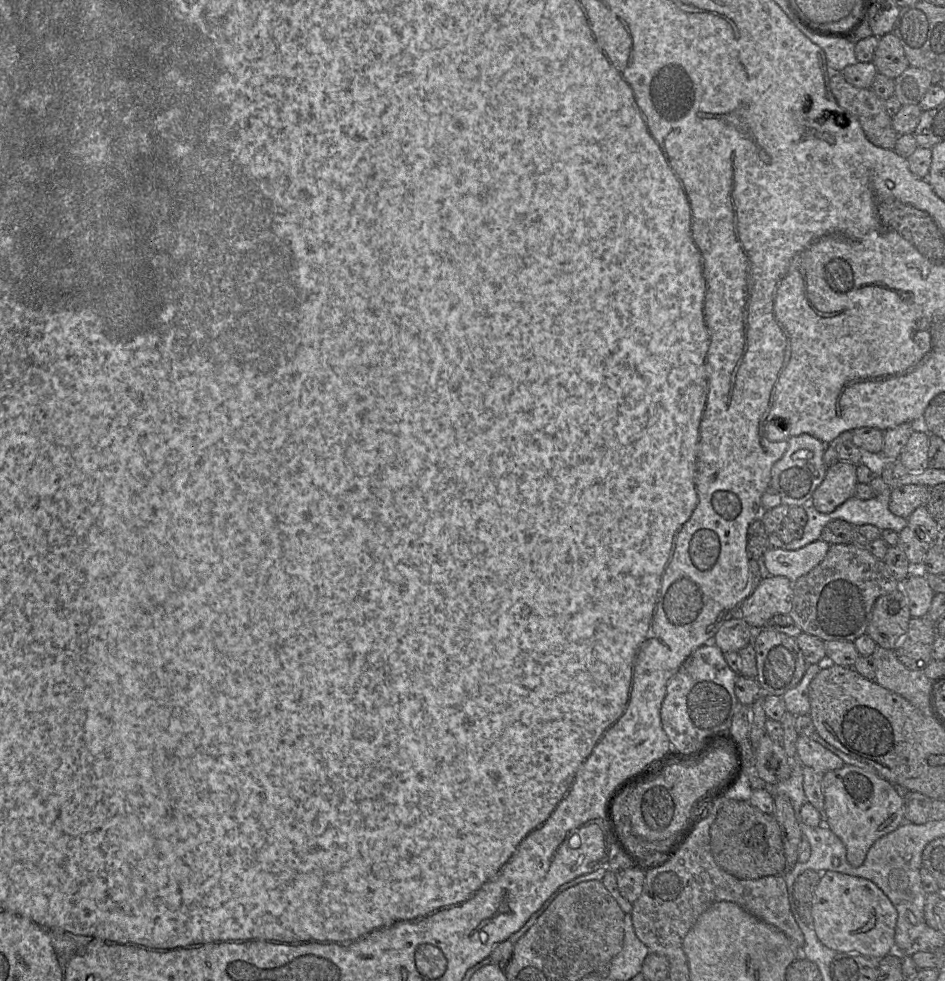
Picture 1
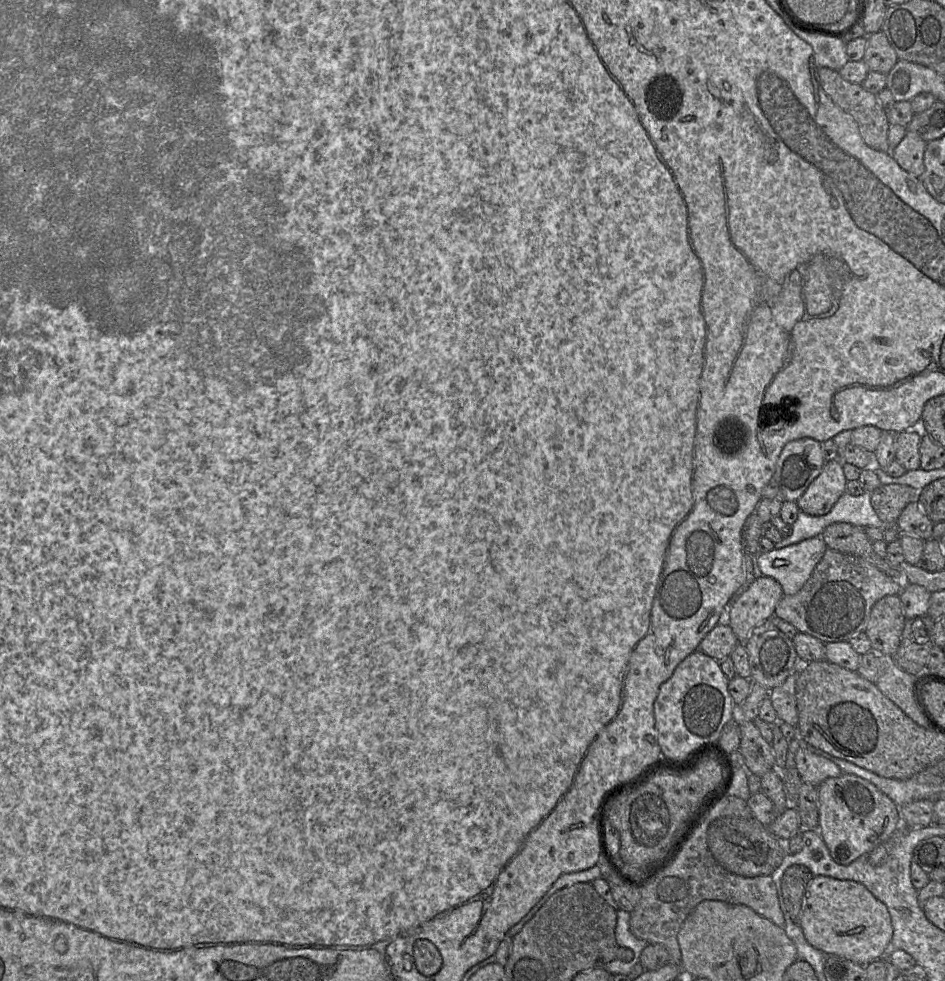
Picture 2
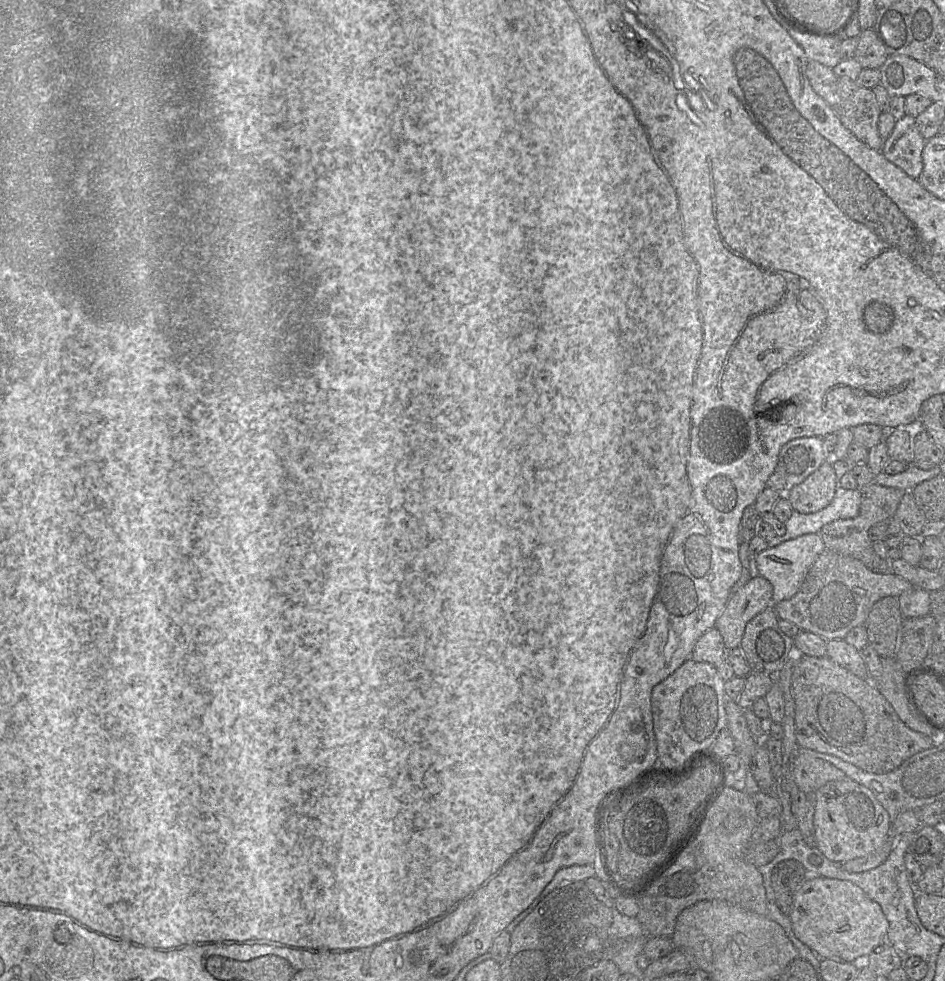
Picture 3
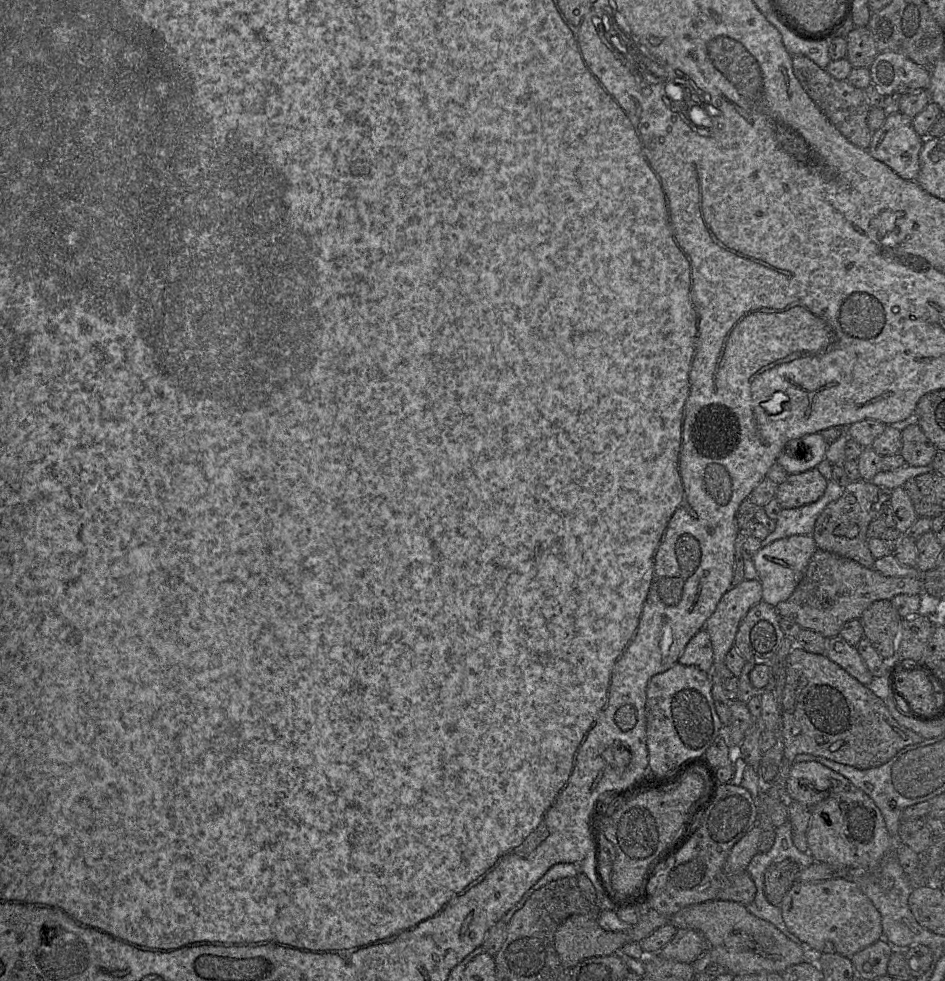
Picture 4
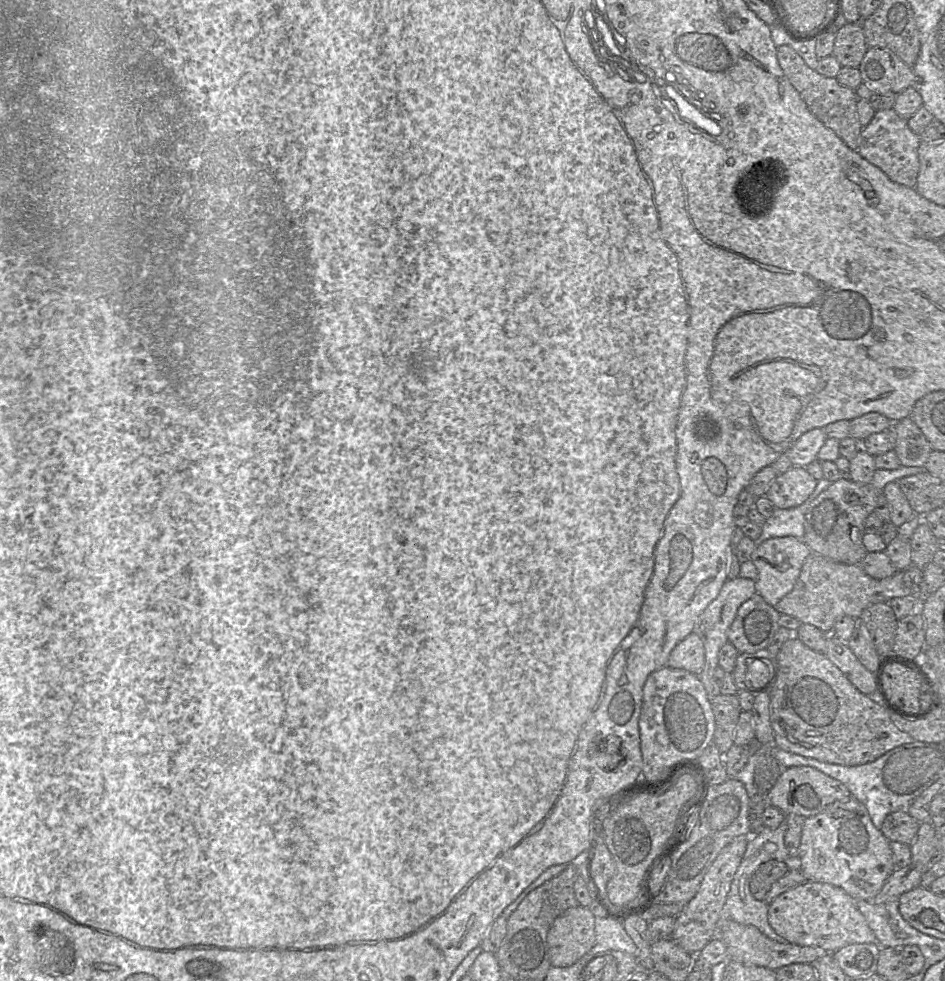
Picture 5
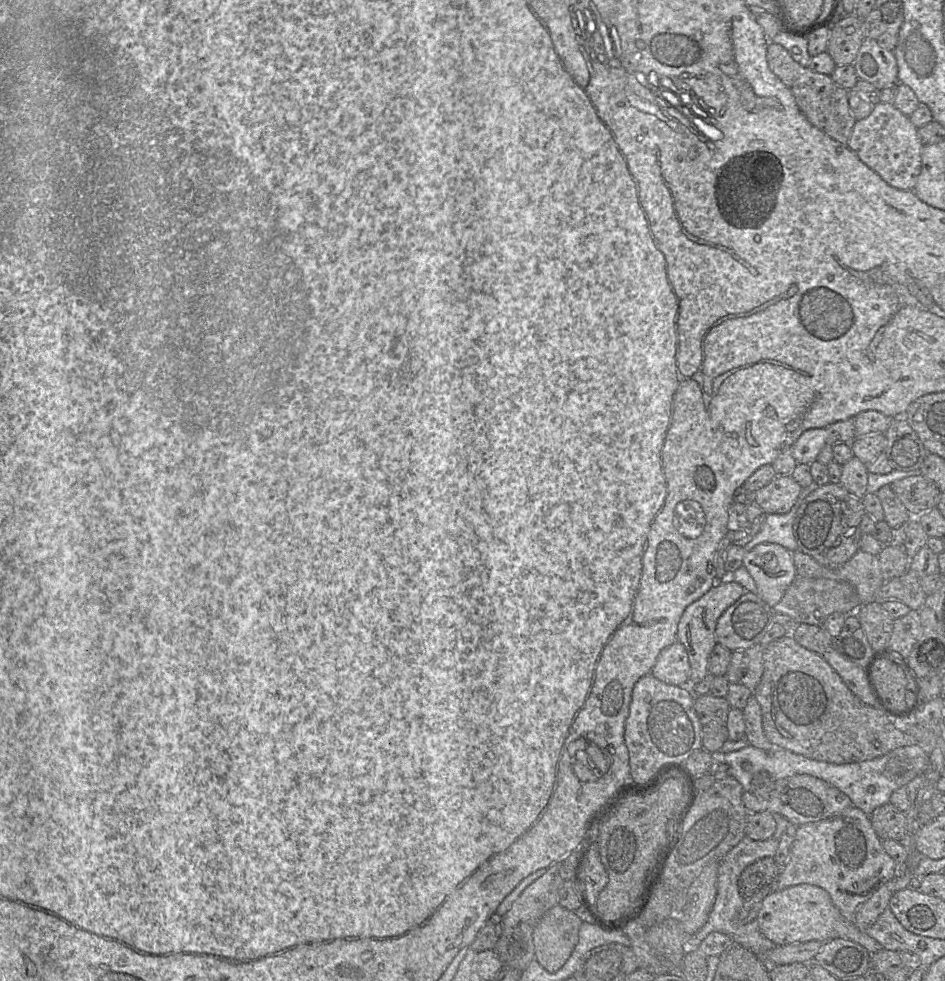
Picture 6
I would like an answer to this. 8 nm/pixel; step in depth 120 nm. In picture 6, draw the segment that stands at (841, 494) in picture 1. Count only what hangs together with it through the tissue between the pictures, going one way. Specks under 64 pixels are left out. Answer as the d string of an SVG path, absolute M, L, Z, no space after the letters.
M776 475L767 485L754 492L754 502L767 514L784 514L795 504L802 487L791 475Z

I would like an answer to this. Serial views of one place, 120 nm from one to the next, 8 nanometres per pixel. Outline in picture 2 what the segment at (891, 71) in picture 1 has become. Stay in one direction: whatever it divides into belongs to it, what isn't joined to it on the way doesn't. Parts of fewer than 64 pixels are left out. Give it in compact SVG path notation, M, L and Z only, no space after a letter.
M881 31L867 35L862 59L870 71L887 74L899 60L887 37Z

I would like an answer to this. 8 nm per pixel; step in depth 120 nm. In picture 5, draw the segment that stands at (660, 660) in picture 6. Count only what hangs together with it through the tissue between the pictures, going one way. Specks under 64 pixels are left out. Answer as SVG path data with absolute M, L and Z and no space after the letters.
M691 633L671 651L666 666L686 670L699 675L705 663L704 646L701 639Z

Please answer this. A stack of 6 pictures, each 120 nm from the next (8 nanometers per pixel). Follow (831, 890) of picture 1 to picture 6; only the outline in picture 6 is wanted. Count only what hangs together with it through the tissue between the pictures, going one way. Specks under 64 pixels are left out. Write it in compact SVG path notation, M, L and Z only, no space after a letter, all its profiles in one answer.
M799 884L783 890L772 891L764 898L756 920L761 933L775 946L812 940L825 943L841 938L858 943L870 954L883 949L878 941L866 934L865 930L859 929L851 917L840 912L826 890L810 884Z

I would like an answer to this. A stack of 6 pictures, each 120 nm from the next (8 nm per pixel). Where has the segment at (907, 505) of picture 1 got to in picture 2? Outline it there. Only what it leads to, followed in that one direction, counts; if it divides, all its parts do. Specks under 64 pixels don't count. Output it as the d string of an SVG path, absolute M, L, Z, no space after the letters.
M882 484L871 495L871 505L885 524L896 524L904 508L918 501L918 492L905 484Z

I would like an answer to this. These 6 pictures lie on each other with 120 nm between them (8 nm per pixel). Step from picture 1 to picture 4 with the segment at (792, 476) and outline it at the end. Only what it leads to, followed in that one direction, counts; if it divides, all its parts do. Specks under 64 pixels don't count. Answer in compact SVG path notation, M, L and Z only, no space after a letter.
M820 433L804 435L785 444L777 462L789 474L816 468L825 459L828 444Z

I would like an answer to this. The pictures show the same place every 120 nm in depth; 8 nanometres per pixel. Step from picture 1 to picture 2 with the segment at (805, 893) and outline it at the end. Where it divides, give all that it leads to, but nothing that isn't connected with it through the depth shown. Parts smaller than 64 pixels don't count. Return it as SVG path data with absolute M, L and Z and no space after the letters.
M793 864L784 871L781 878L781 889L787 911L791 920L799 926L803 898L813 877L814 875L806 866Z

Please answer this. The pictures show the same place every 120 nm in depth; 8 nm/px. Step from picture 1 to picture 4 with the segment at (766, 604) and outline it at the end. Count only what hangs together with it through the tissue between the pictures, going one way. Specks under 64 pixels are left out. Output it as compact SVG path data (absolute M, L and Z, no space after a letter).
M744 579L723 594L703 625L712 644L714 665L724 663L726 654L733 647L739 622L760 601L762 586L758 579Z

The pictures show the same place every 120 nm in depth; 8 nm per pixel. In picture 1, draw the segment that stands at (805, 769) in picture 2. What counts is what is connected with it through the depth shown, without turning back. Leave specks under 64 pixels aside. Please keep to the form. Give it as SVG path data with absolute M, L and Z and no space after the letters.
M798 735L796 752L803 766L811 767L821 774L844 766L844 762L838 756L807 736Z

